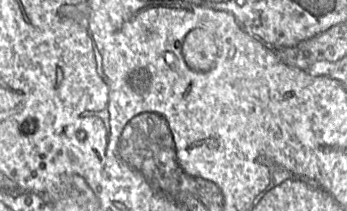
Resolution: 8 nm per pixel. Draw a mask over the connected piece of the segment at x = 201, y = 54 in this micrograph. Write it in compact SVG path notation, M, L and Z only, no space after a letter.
M194 28L184 38L182 55L190 69L196 72L207 72L216 63L218 47L207 30Z

